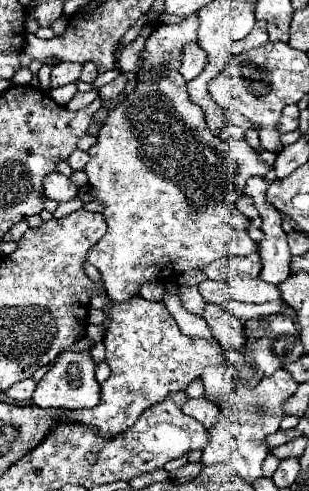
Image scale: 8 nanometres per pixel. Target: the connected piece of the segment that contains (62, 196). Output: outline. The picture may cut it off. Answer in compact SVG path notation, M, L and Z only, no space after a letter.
M51 173L45 177L45 193L49 199L61 203L75 199L79 195L79 187L69 177L61 173Z

